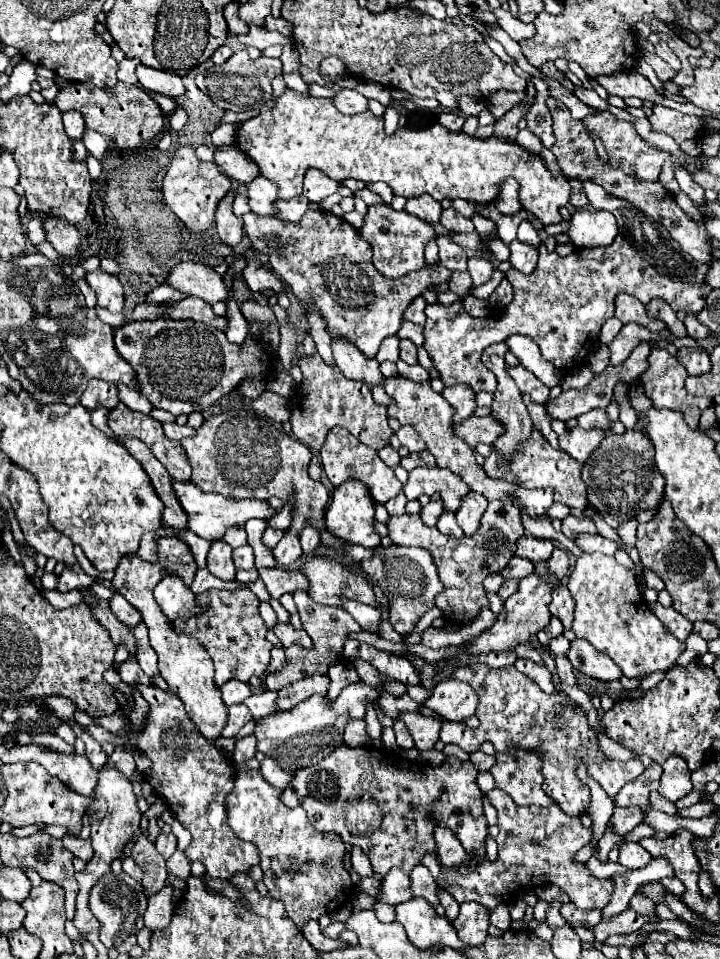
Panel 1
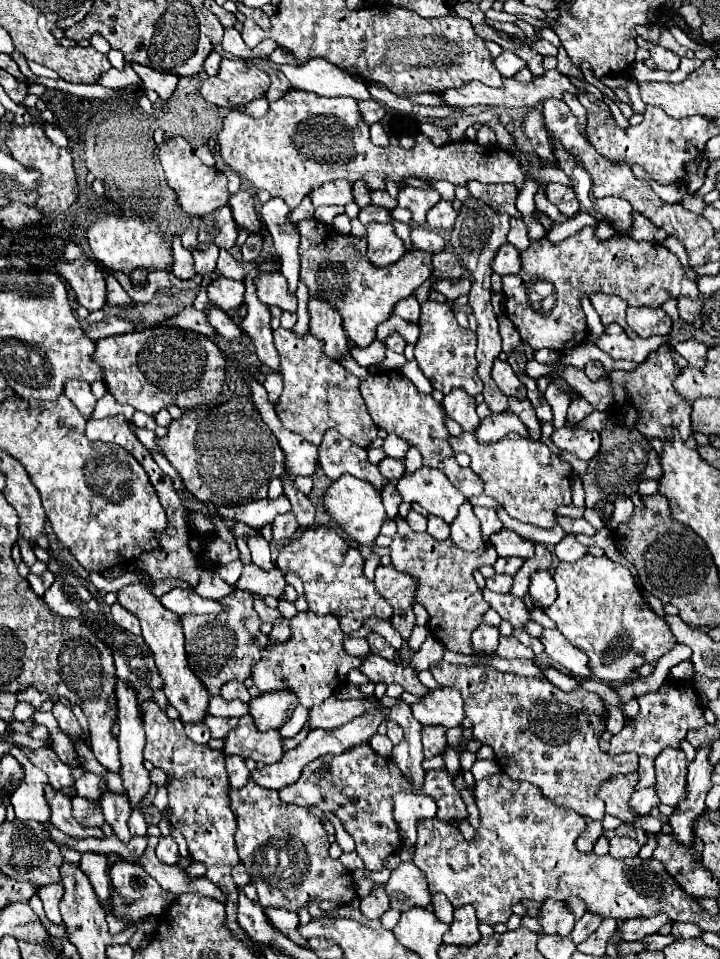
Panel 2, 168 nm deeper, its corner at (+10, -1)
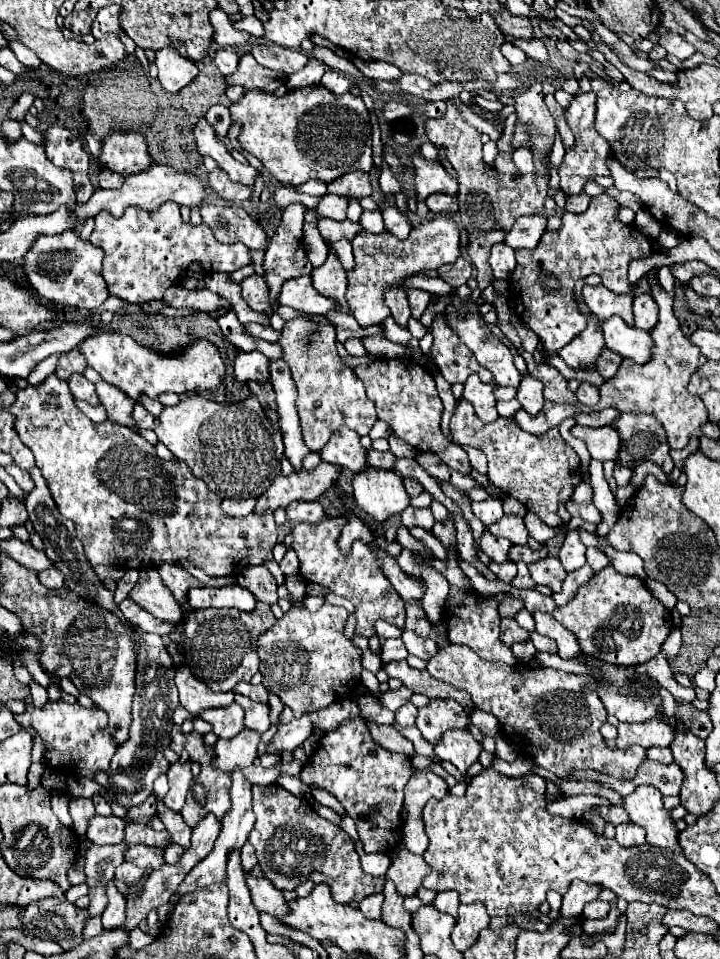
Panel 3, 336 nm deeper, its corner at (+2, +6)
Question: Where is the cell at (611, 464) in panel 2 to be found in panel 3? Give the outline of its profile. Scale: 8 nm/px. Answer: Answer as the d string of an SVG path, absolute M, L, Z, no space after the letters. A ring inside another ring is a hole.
M623 413L617 421L613 421L613 427L621 435L621 463L653 461L665 473L671 473L673 459L669 455L667 435L655 417Z

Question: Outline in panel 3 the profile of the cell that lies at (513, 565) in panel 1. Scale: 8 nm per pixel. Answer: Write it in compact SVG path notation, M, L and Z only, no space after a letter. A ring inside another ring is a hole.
M513 545L511 551L509 551L509 559L511 559L513 563L517 563L517 561L535 563L535 561L539 561L539 559L543 559L543 557L547 557L547 555L549 555L549 551L547 551L545 545L543 545L539 551L533 551L529 545Z

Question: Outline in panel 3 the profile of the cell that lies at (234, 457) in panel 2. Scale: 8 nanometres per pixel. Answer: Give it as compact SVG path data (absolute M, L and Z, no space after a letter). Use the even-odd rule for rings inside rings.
M201 395L185 397L175 407L165 407L159 415L159 425L155 433L161 443L181 461L185 461L193 475L203 479L213 491L221 493L223 499L245 499L245 497L259 497L271 481L281 473L281 457L283 457L283 439L277 433L269 419L265 417L259 401L255 395L241 403L215 403Z

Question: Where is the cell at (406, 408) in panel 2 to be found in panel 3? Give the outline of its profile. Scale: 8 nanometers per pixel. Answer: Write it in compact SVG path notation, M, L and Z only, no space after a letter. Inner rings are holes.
M377 359L369 365L357 365L353 369L357 377L365 383L367 395L375 401L377 417L393 429L393 433L409 443L413 449L421 453L435 453L441 457L443 463L447 463L451 469L467 475L471 471L471 463L467 459L467 453L463 447L447 441L441 433L441 413L443 413L443 403L437 395L435 381L431 373L419 365L411 363L407 359Z

